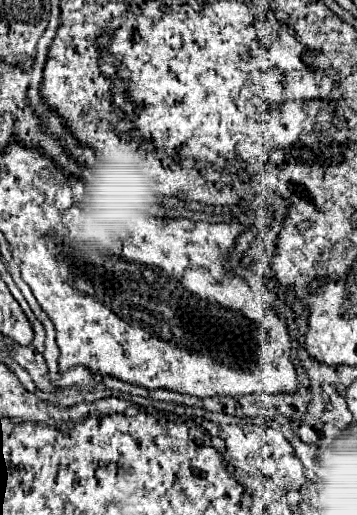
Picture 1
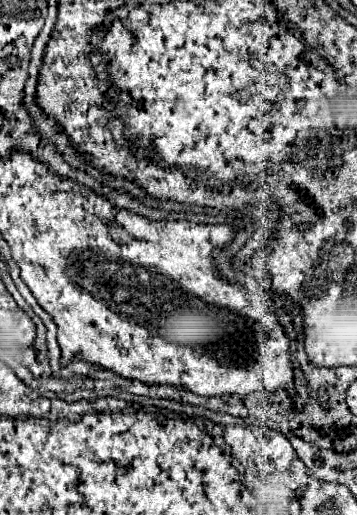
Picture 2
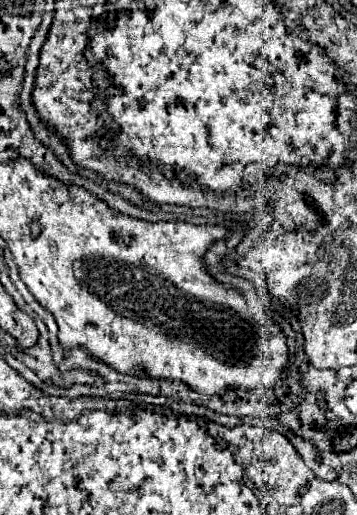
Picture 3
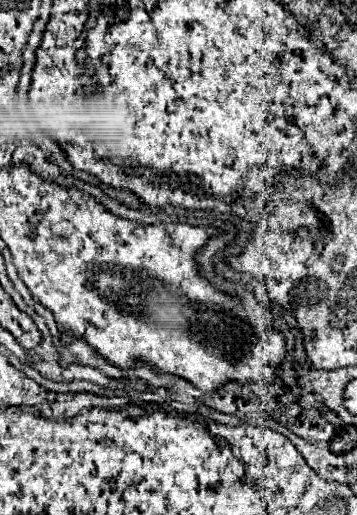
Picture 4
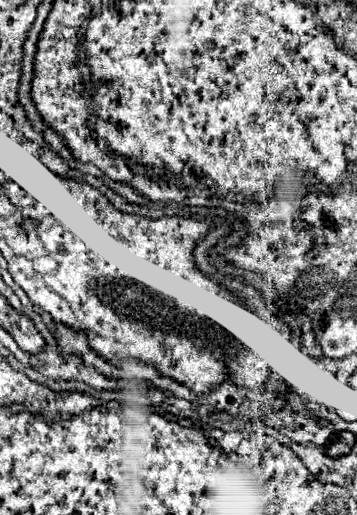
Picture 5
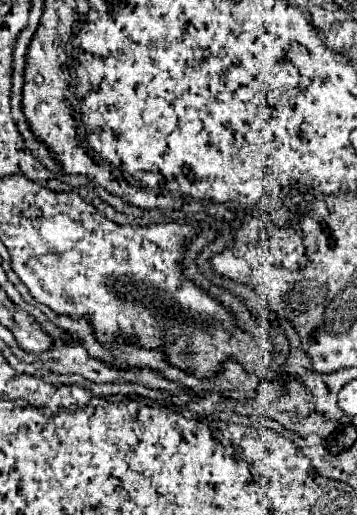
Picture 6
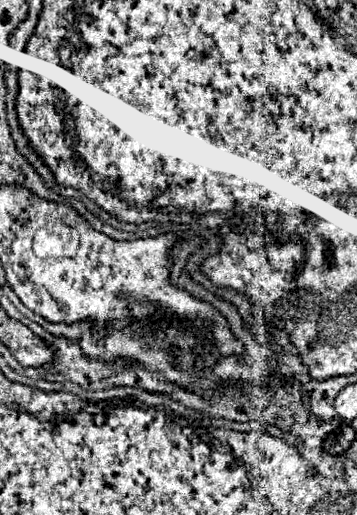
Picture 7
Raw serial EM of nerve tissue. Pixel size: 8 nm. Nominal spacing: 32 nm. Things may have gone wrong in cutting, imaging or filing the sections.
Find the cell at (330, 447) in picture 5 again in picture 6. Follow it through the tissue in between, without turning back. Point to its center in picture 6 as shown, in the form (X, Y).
(340, 441)

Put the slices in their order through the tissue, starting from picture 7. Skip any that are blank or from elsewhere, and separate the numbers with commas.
7, 6, 5, 4, 3, 2, 1

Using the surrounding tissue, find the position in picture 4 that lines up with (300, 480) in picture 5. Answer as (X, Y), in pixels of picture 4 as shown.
(303, 476)

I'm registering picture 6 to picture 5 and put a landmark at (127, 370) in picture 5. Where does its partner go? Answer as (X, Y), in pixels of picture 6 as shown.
(131, 364)

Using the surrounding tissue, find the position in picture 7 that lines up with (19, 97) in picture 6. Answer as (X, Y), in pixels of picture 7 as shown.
(16, 103)

